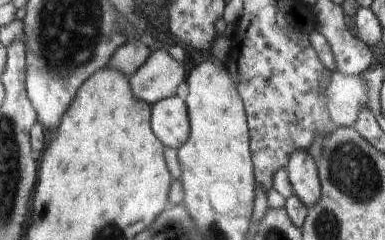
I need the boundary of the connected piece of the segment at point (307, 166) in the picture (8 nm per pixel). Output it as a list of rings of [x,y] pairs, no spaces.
[[[295,150],[285,169],[299,202],[305,208],[315,206],[322,199],[322,186],[319,186],[317,166],[315,160],[309,156],[309,151]]]

